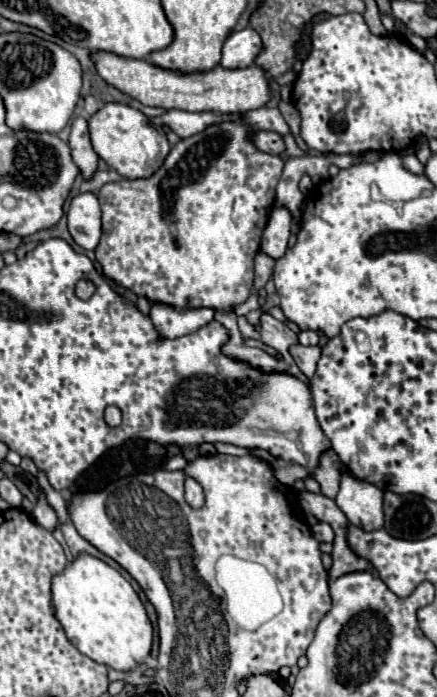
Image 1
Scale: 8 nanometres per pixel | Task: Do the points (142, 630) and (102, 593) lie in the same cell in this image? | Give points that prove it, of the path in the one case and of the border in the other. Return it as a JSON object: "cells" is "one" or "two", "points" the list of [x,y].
{"cells":"one","points":[[112,611]]}

